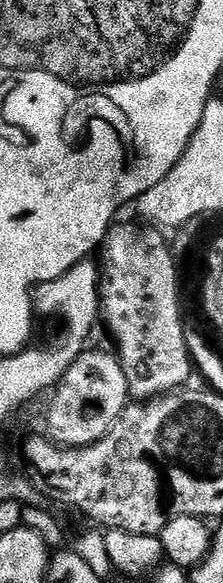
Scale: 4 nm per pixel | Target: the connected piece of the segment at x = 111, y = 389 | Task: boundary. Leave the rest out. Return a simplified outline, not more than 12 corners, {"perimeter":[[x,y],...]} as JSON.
{"perimeter":[[119,358],[75,359],[50,398],[46,435],[98,442],[130,402]]}

